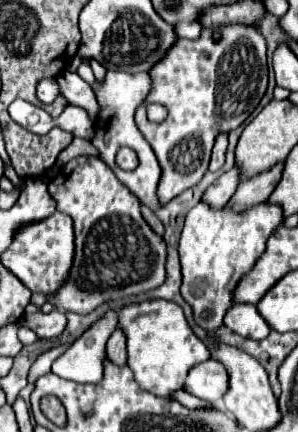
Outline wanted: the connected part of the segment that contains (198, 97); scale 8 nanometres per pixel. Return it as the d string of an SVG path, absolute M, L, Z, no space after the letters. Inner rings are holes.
M221 24L219 40L213 38L213 32L215 32L213 28L201 28L201 36L197 40L177 38L173 42L173 48L169 48L169 52L165 52L165 56L149 70L151 76L149 98L145 98L135 112L137 128L153 148L161 166L161 180L157 186L157 198L161 204L171 202L175 196L195 186L205 176L215 136L219 132L229 132L239 124L243 124L247 116L257 108L267 90L267 56L265 56L267 46L259 28L249 24ZM153 102L163 104L169 110L167 120L161 124L145 120L145 106Z

